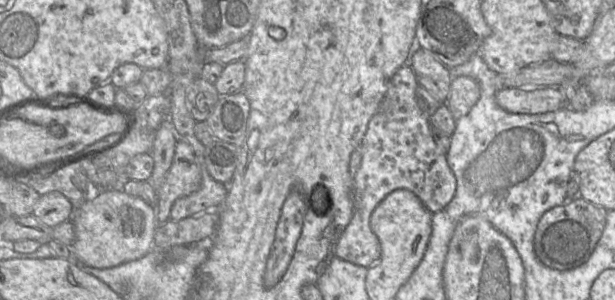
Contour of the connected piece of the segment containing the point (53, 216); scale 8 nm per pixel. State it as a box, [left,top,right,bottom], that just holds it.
[32,191,73,227]

